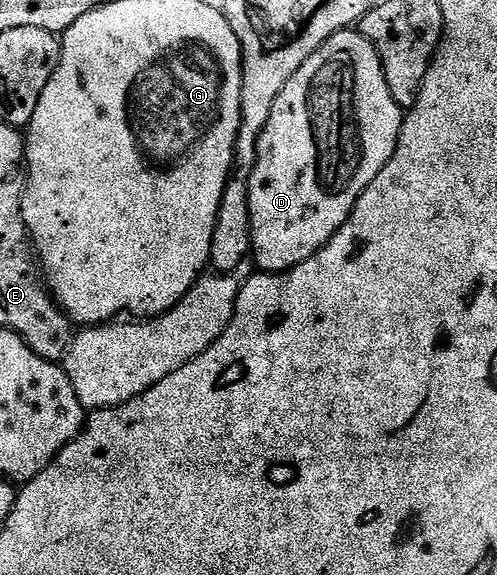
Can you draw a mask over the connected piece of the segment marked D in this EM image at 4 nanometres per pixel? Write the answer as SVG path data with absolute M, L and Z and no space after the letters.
M355 29L339 30L290 76L274 100L270 120L258 140L258 156L250 178L252 253L257 271L281 274L310 260L346 224L354 204L394 156L405 111L390 96L384 65L372 41Z

